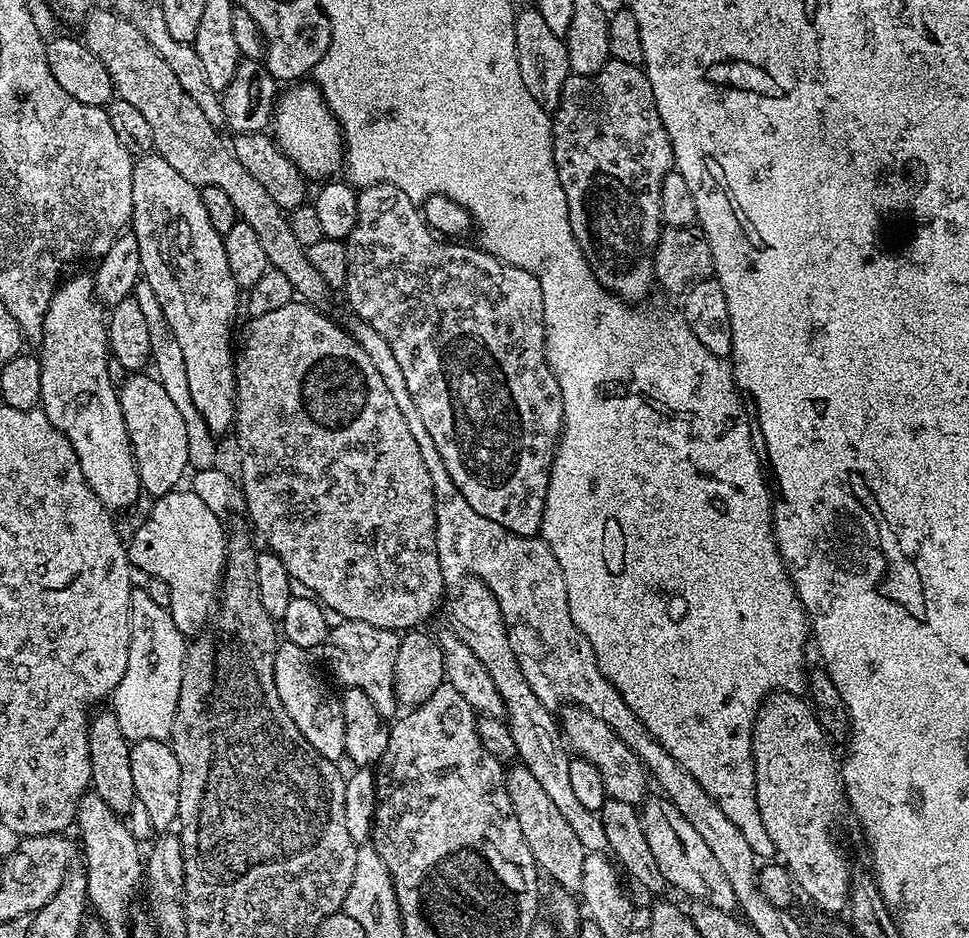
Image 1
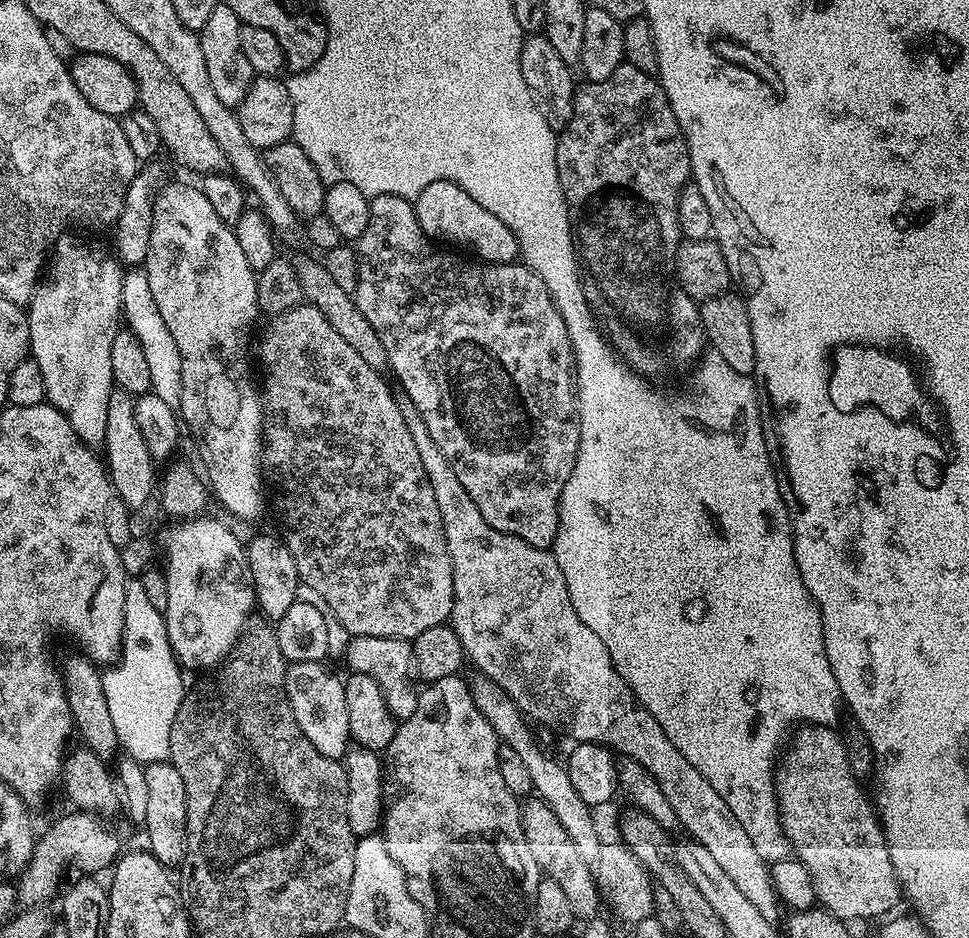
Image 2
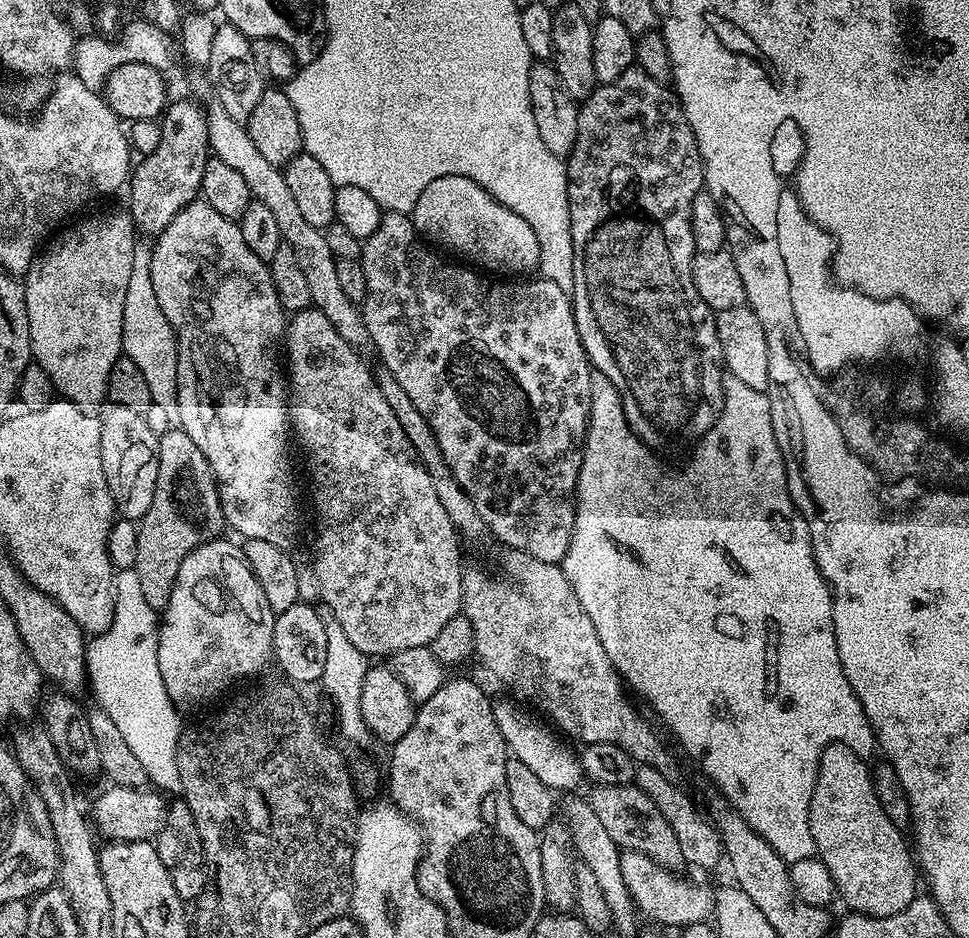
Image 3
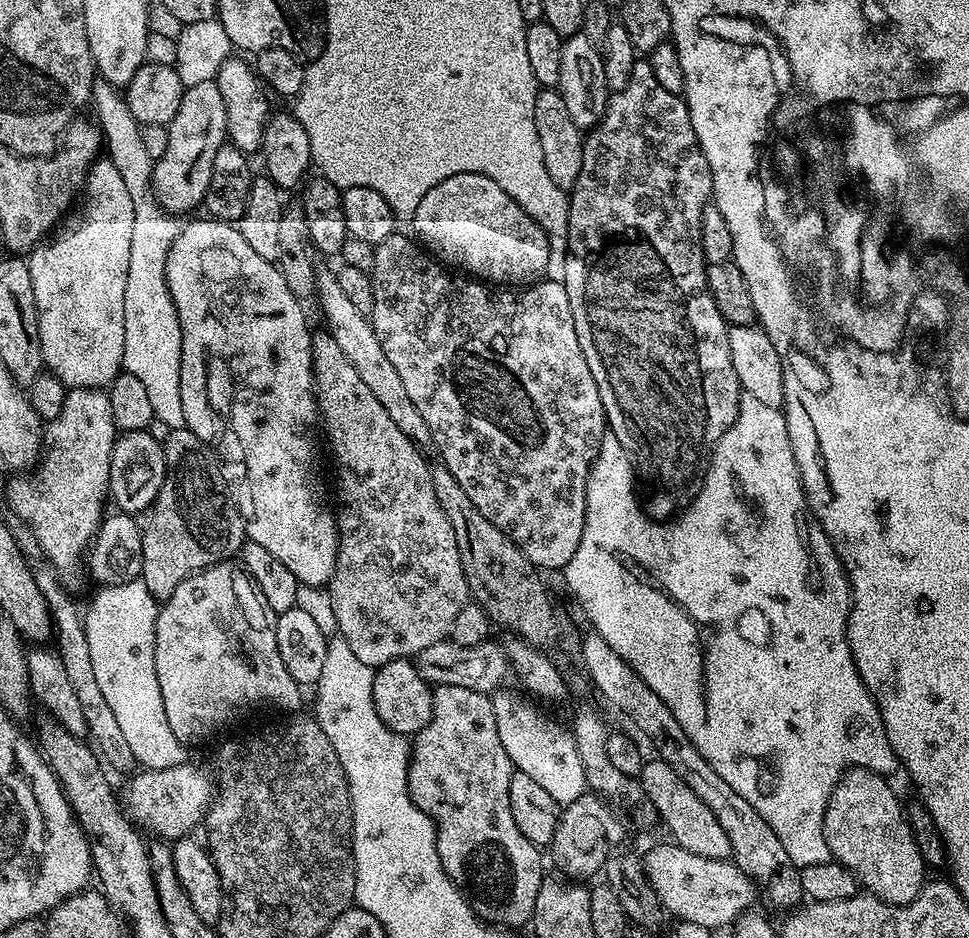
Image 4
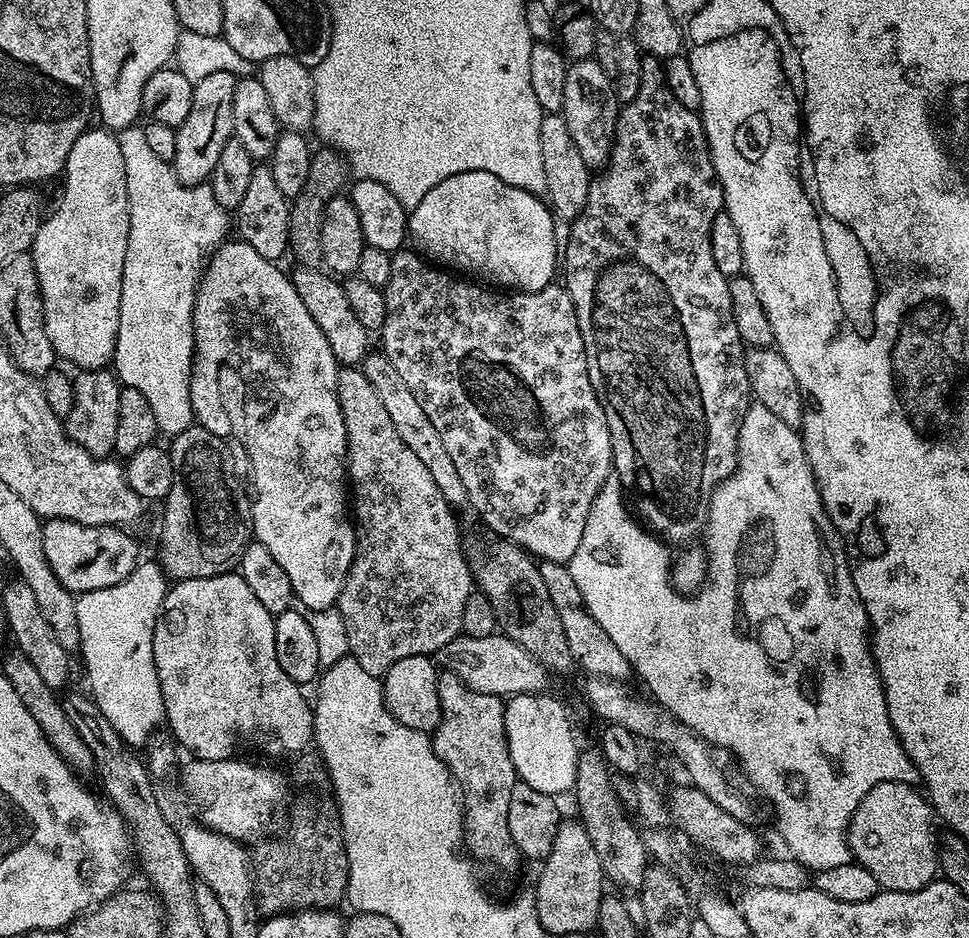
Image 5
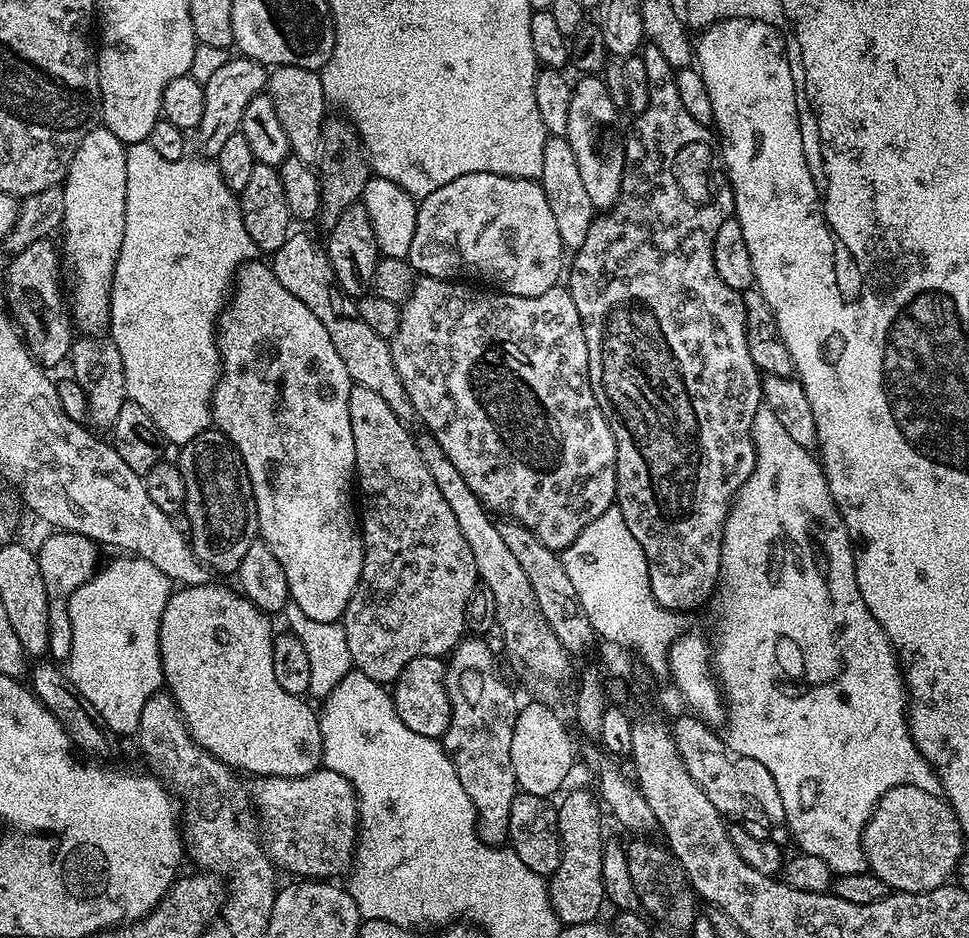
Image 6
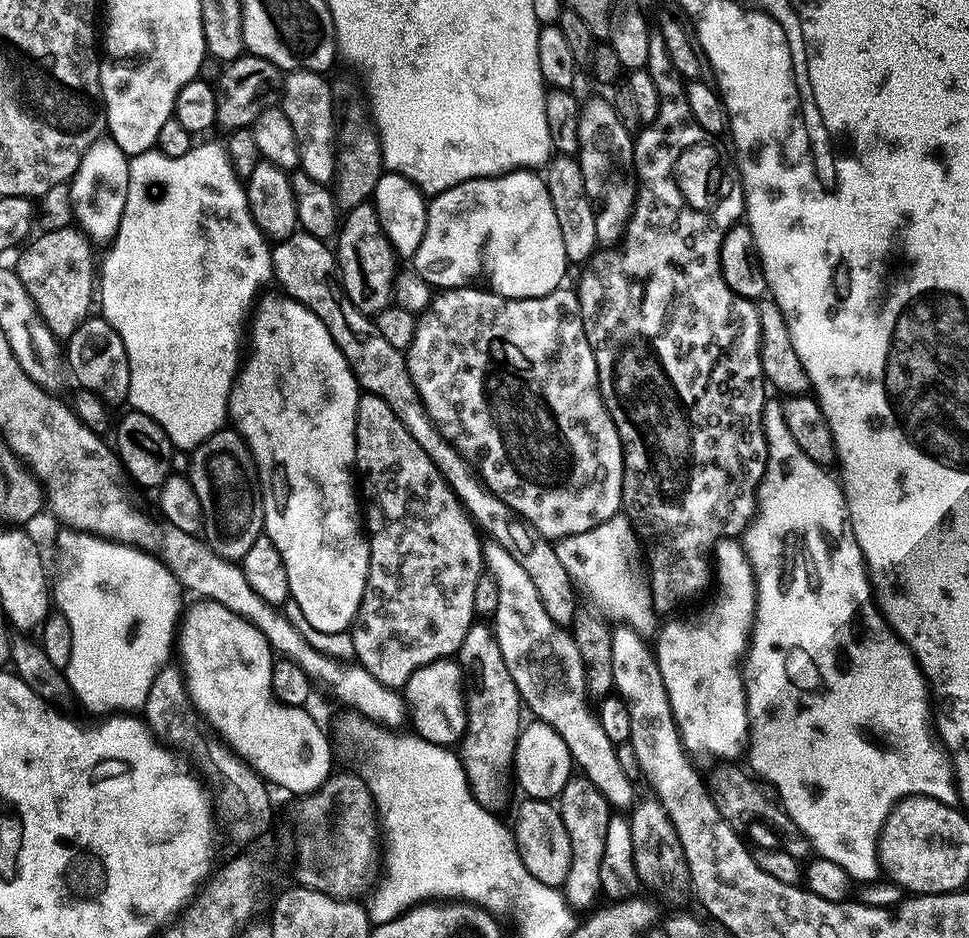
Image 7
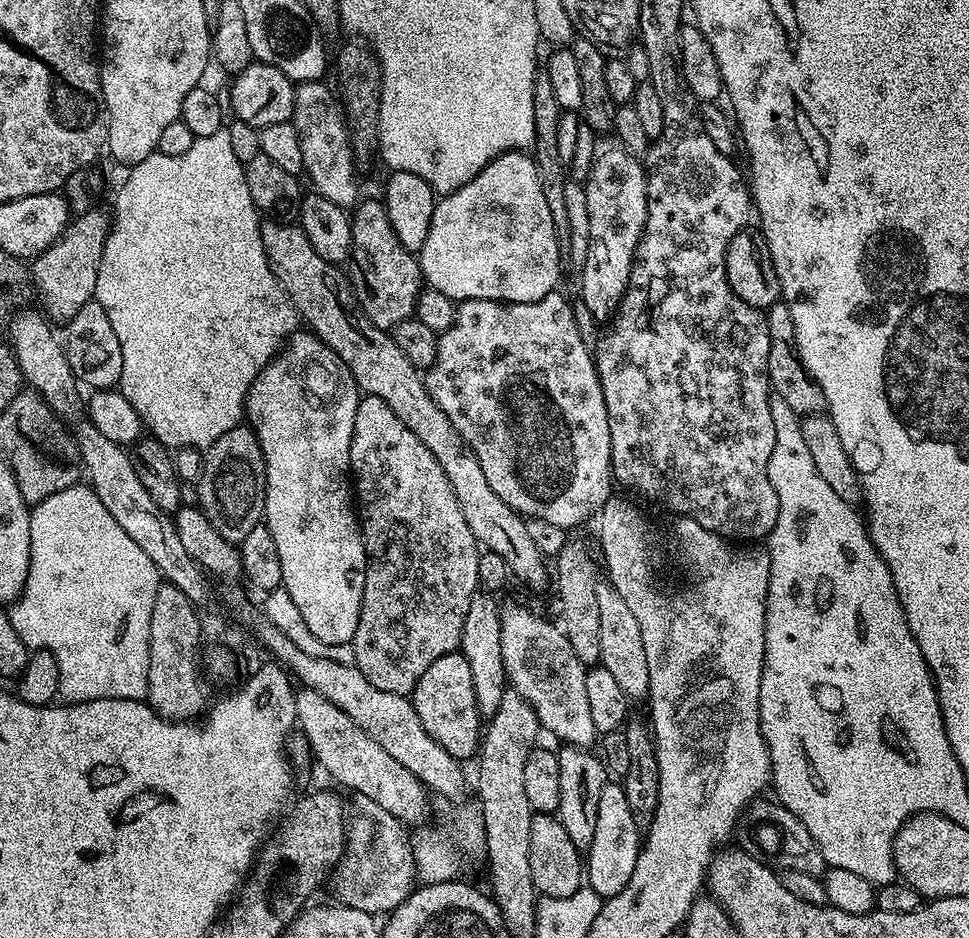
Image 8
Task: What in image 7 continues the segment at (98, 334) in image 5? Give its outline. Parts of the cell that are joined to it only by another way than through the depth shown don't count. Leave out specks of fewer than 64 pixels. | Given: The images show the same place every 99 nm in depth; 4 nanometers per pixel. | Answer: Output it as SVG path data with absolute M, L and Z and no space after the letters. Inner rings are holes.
M101 138L94 142L94 146L90 146L90 150L86 150L78 170L72 176L72 214L75 223L87 232L93 241L111 241L118 230L130 182L129 159L114 141L110 138Z

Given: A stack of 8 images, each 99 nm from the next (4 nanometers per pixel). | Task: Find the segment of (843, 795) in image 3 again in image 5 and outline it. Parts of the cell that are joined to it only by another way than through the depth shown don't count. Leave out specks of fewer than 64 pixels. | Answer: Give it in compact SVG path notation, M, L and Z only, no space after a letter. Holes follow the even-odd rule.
M878 782L878 786L874 786L874 790L870 790L870 794L866 794L866 798L862 798L862 802L858 802L858 810L854 810L854 814L848 823L848 849L852 852L853 861L871 872L881 889L890 892L922 890L938 876L938 831L936 832L935 826L932 825L931 806L916 791L917 789L913 785L903 784L902 782Z

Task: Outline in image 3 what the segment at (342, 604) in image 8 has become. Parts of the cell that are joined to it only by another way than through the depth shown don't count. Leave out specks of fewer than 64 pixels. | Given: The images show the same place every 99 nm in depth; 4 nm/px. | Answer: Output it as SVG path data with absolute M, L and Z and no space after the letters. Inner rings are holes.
M197 198L188 204L155 237L151 245L152 261L150 262L150 282L154 286L154 298L158 298L158 306L162 306L162 314L166 314L166 322L176 331L176 405L178 414L175 419L178 427L190 438L202 454L206 454L206 462L210 462L210 470L214 470L220 486L220 501L224 507L224 518L229 529L241 532L244 540L261 540L270 542L285 550L291 549L296 540L296 476L292 473L292 464L288 461L288 440L290 441L290 421L288 418L288 396L286 395L286 372L282 367L282 341L286 336L286 313L278 298L278 290L274 290L271 267L242 238L242 230L235 220L222 218L214 206L210 206L203 198Z

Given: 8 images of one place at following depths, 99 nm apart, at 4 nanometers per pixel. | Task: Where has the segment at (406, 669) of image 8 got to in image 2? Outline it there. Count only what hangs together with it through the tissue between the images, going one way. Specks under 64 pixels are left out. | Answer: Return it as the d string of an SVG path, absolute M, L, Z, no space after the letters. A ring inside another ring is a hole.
M299 304L297 308L286 310L281 316L273 316L267 322L268 329L260 340L260 364L264 367L262 399L266 421L262 441L262 464L267 469L267 479L269 476L280 487L280 524L284 527L282 539L284 545L294 554L294 566L298 566L300 583L310 586L310 590L318 590L318 594L326 598L330 610L334 610L338 617L338 622L346 626L349 637L398 638L411 642L418 634L430 630L430 626L449 623L454 602L454 582L446 534L442 530L442 514L438 514L434 489L430 487L430 478L426 478L426 470L422 470L422 458L418 458L414 438L410 438L410 430L406 430L406 422L398 410L393 389L388 389L385 377L374 371L338 335L338 330L334 330L334 326L330 326L330 322L322 318L322 314L313 304Z

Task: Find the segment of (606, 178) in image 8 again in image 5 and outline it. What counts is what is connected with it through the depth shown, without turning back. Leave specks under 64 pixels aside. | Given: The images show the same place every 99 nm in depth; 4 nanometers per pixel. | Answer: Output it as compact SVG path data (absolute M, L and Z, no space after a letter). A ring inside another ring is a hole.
M593 58L571 61L567 67L564 121L570 129L570 138L574 138L574 146L578 146L578 154L582 154L582 162L586 162L589 170L603 169L616 142L616 119L620 117L622 107L616 98L614 80Z

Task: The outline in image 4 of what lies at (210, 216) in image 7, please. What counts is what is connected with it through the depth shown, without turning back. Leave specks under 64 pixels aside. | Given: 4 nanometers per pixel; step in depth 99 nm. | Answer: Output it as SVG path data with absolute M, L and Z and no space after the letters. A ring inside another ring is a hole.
M97 79L92 85L92 98L90 101L91 107L96 107L95 119L98 121L98 127L102 137L103 147L106 149L107 159L114 162L114 166L118 166L118 170L122 174L122 182L126 182L126 191L130 194L130 202L134 202L134 231L130 237L130 270L128 271L128 277L126 278L126 294L124 295L124 325L126 326L126 334L124 335L124 362L122 365L123 371L134 374L134 378L138 378L138 382L142 382L142 387L146 389L146 394L150 397L150 406L154 406L154 414L156 418L166 422L169 428L182 428L185 427L184 415L182 414L182 390L180 389L180 351L182 350L182 334L180 333L180 323L178 322L178 310L174 306L174 302L170 298L170 290L168 284L164 280L164 260L168 257L168 251L170 250L174 238L182 227L181 221L175 215L169 214L156 203L156 197L152 194L151 178L152 178L152 166L154 161L146 154L146 146L142 142L142 134L140 133L140 123L133 118L128 109L127 99L121 98L120 100L116 96L115 91L110 90L109 84L106 81Z

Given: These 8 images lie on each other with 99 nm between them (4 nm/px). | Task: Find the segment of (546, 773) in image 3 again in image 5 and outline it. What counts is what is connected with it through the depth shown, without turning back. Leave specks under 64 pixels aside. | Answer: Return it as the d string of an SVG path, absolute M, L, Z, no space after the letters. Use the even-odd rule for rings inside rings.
M531 692L507 697L504 705L506 742L519 783L559 797L560 792L571 793L576 787L578 745L563 702L548 695Z

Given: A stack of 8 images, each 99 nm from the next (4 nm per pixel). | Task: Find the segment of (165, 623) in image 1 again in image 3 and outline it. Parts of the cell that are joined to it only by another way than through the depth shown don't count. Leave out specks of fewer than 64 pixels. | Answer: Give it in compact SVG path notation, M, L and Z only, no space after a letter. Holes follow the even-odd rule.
M120 570L114 576L114 618L106 631L91 637L86 648L88 684L96 695L95 703L118 726L127 745L147 766L153 764L175 765L180 747L180 716L170 694L166 694L166 682L162 682L162 670L158 670L158 638L162 631L156 625L157 609L150 607L142 594L135 570Z

